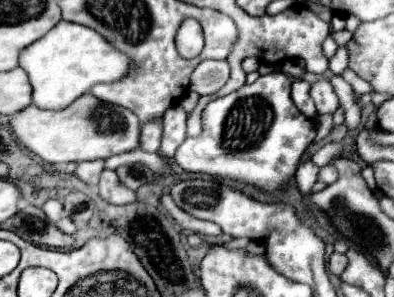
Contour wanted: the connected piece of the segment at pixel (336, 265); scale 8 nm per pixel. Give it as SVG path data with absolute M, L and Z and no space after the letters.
M332 253L328 265L330 265L330 271L332 271L334 275L342 275L342 271L344 271L346 265L348 265L348 257L346 257L346 255L340 255L340 253Z

